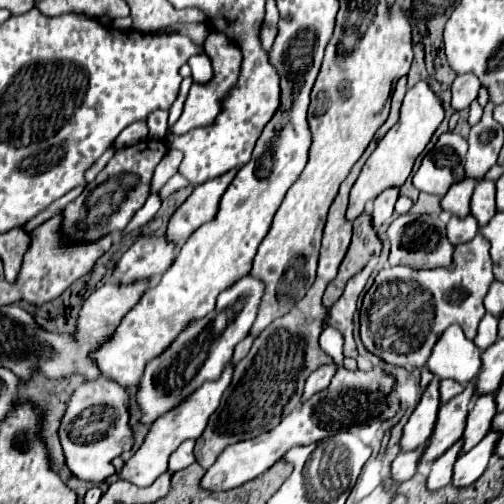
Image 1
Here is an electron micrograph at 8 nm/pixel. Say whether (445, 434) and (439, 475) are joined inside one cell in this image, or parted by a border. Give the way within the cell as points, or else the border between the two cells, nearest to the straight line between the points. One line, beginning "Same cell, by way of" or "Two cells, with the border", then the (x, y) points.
Two cells, with the border (433, 463), (450, 446), (463, 439)

